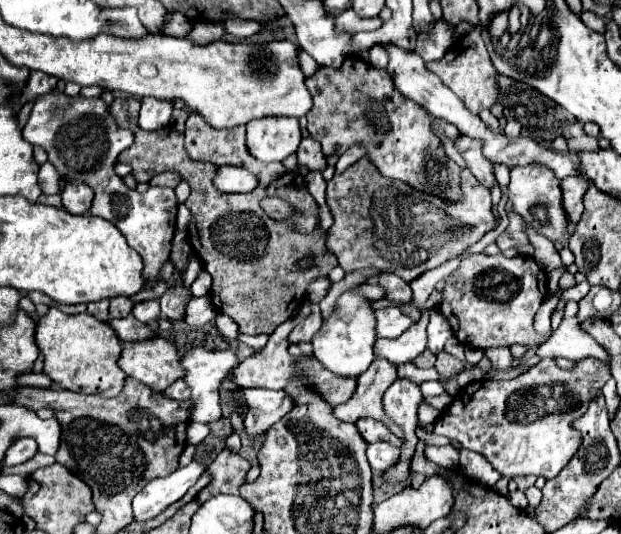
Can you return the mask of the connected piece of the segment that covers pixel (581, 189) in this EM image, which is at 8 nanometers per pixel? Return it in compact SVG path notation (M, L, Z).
M584 176L566 178L560 182L562 188L562 208L566 210L566 218L570 224L578 224L582 216L582 196L588 188L588 180Z

